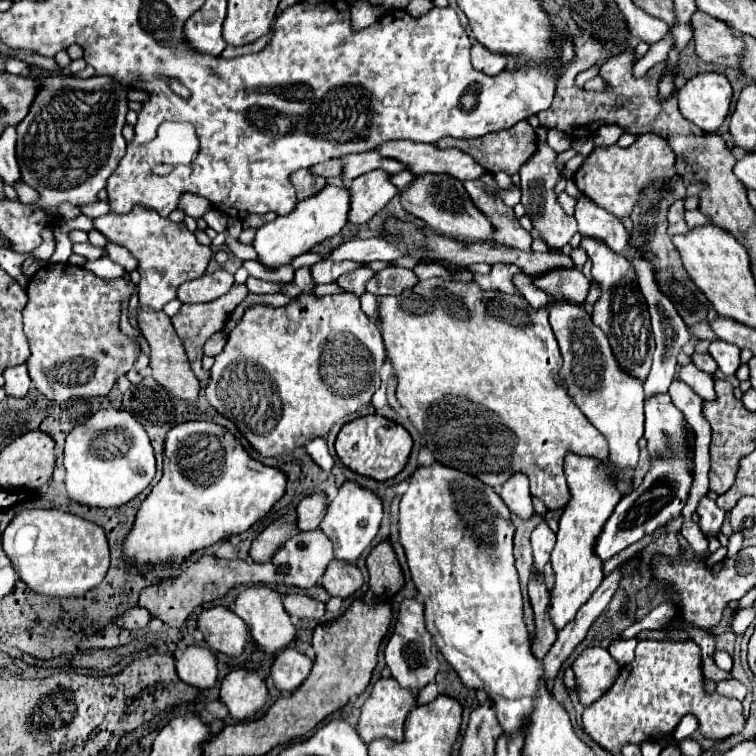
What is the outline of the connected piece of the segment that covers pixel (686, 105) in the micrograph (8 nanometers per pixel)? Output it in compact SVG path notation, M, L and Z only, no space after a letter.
M697 74L677 90L681 114L703 132L715 132L729 114L733 90L723 74Z

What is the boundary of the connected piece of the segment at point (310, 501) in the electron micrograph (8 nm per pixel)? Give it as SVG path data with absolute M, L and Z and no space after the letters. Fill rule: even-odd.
M311 494L303 498L297 506L297 526L299 530L315 530L319 528L327 508L327 496L321 494Z

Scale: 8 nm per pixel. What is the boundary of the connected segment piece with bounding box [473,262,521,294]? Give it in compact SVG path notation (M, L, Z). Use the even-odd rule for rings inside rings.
M493 264L489 274L473 274L473 280L485 290L499 290L499 292L513 292L517 294L511 278L521 272L515 264Z

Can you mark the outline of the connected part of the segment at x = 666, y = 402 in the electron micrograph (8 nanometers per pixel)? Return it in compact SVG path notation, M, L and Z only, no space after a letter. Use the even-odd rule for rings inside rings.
M667 392L653 394L645 400L645 438L649 442L647 450L651 454L651 470L647 472L639 488L635 488L631 494L619 500L613 514L605 522L605 528L597 536L593 548L599 560L605 562L613 558L623 548L631 546L647 534L653 534L659 526L667 524L669 520L681 514L691 488L691 464L689 464L691 450L689 444L685 444L685 428L687 428L685 424L687 422L681 410L671 402ZM673 468L679 468L679 472Z

